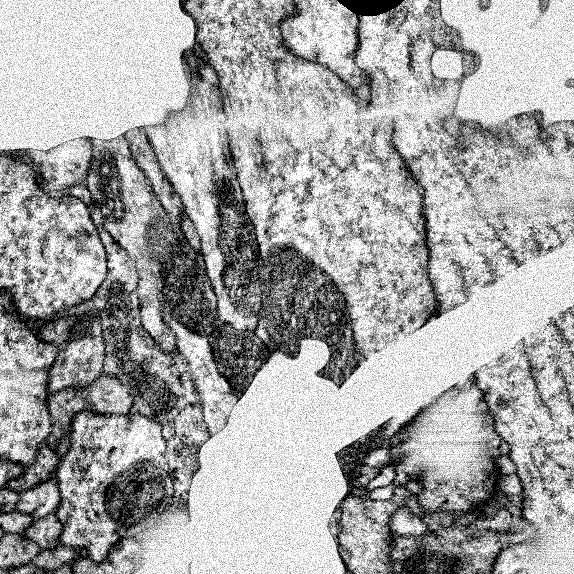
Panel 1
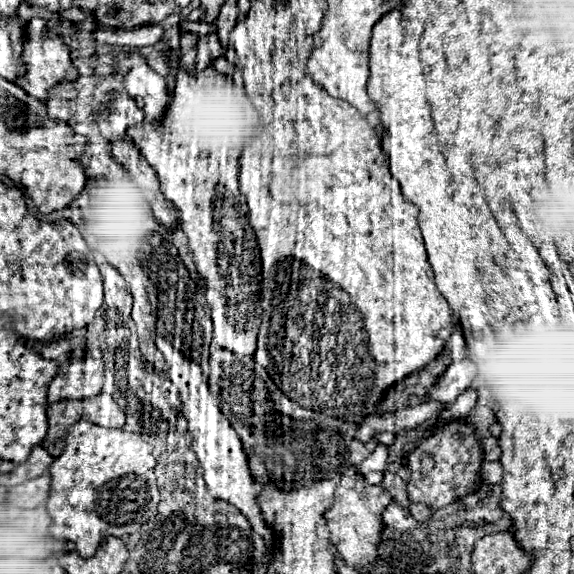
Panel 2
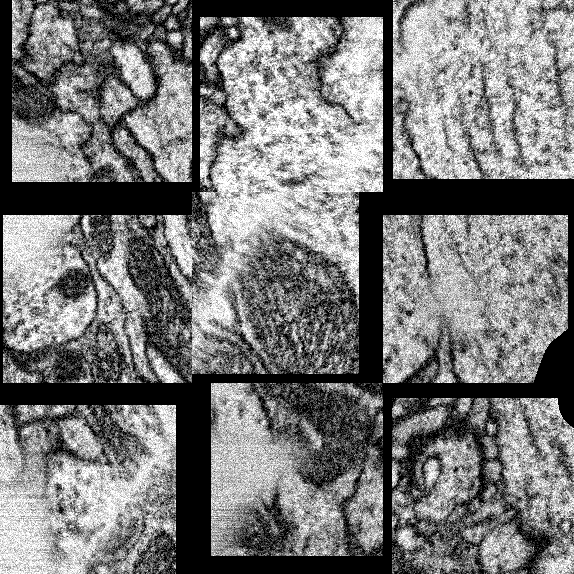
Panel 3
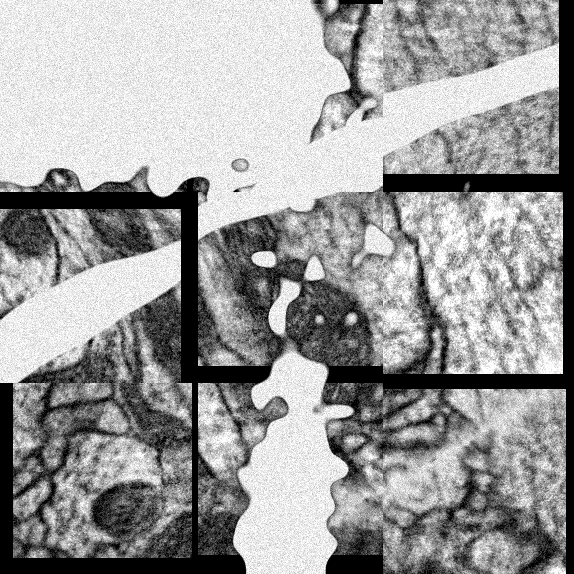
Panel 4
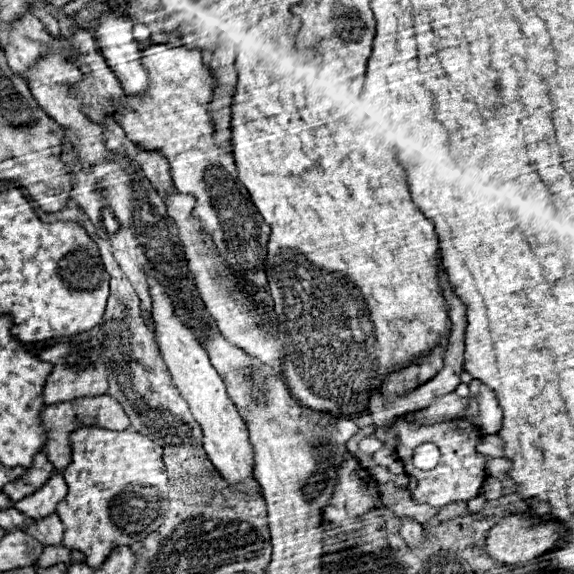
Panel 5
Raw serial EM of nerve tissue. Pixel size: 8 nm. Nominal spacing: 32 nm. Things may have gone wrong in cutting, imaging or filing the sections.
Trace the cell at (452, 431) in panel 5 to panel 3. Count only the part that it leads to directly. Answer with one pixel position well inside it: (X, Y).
(460, 481)

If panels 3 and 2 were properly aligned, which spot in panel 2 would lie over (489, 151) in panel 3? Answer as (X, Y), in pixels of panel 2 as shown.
(471, 186)

